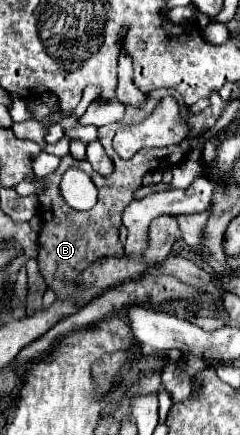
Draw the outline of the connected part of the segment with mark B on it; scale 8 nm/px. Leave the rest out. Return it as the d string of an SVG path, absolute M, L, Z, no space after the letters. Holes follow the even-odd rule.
M107 124L107 126L99 126L97 132L99 132L99 142L103 144L107 156L111 158L111 162L115 166L111 176L99 176L91 168L89 162L77 160L71 154L67 154L67 156L61 158L61 164L59 164L59 168L55 172L51 172L51 174L47 174L43 178L39 178L35 174L31 174L27 178L27 182L37 182L37 180L45 182L45 188L41 192L37 192L39 216L43 220L43 234L39 232L39 254L37 260L39 260L39 268L41 268L41 274L45 278L45 284L49 288L53 288L59 298L67 298L67 296L75 294L75 288L69 286L69 284L73 283L77 272L83 272L83 268L87 268L91 262L95 262L97 258L103 258L103 256L113 256L113 254L121 256L123 254L123 246L119 244L117 230L121 226L123 210L133 200L133 192L141 186L141 178L147 172L151 172L151 170L159 170L159 172L171 170L175 164L179 164L183 160L183 156L187 156L189 146L191 146L189 144L191 140L185 140L185 142L181 142L177 146L139 150L131 160L121 160L117 156L117 152L111 148L111 138L117 132L117 128ZM71 166L77 166L83 172L91 174L91 180L93 180L93 184L99 190L97 204L91 210L87 210L87 212L77 212L77 210L69 208L65 204L65 200L61 198L61 194L59 194L59 180L61 180L63 172L67 168L71 168Z

